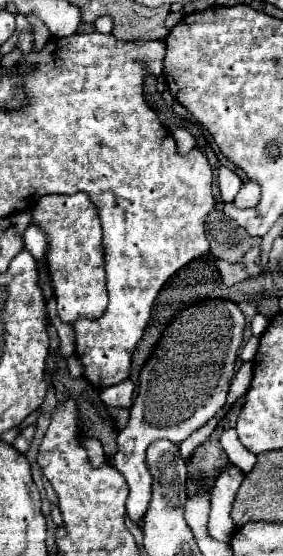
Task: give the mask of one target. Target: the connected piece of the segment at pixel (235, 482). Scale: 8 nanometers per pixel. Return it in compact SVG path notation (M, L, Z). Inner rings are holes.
M234 464L224 466L218 480L211 489L210 522L208 522L208 534L214 540L230 540L234 534L234 524L230 518L232 500L236 496L236 490L240 488L244 480L244 472L236 468Z

